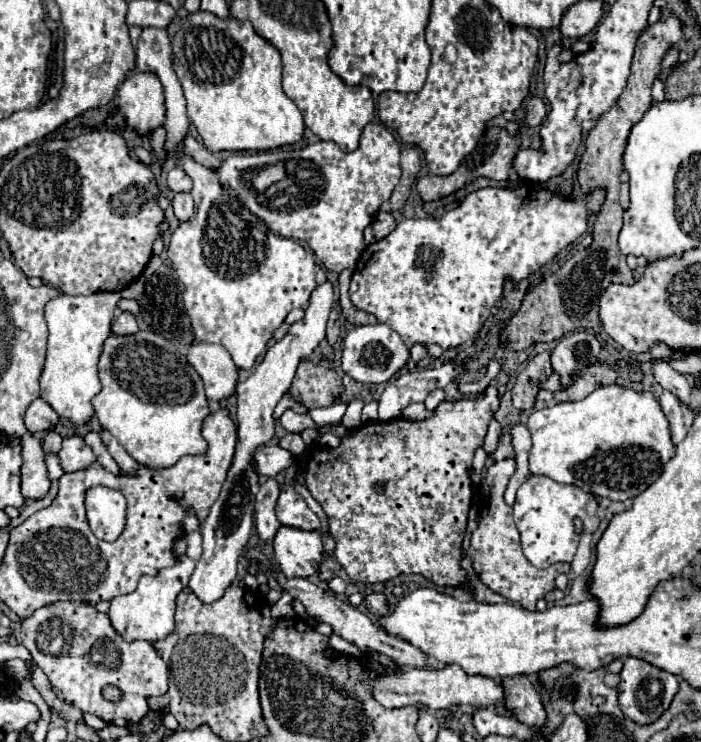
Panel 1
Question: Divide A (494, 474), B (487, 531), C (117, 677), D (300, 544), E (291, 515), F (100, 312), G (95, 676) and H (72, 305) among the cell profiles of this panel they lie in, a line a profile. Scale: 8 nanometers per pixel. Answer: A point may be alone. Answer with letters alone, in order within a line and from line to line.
A B
C G
D
E
F H

